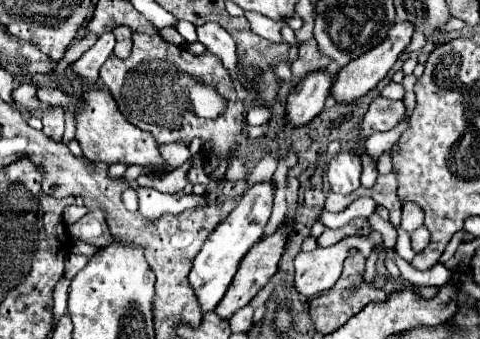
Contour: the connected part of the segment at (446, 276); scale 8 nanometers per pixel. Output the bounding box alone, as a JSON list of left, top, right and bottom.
[386,248,455,287]

